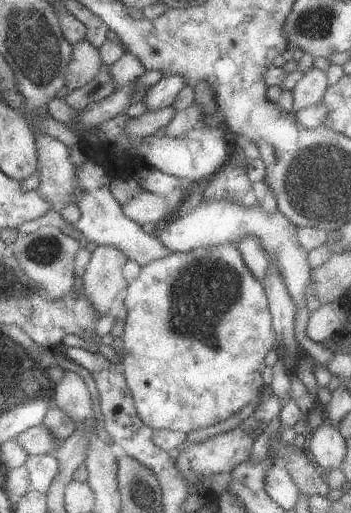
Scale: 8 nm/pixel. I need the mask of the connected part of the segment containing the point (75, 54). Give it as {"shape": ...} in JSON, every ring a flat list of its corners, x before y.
{"shape":[[86,38,72,46,72,58,66,68,66,86,69,91,91,82,102,70,98,48]]}

